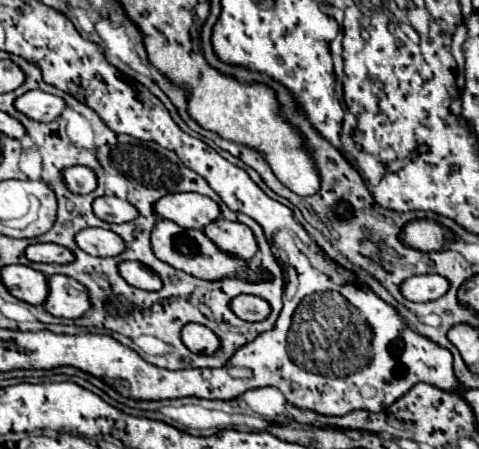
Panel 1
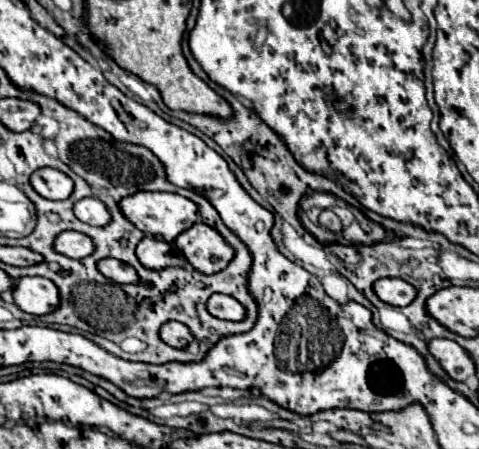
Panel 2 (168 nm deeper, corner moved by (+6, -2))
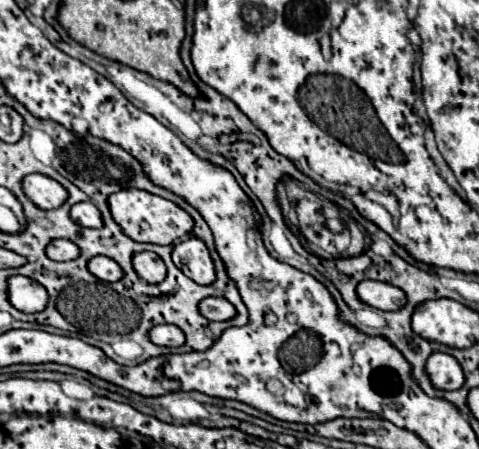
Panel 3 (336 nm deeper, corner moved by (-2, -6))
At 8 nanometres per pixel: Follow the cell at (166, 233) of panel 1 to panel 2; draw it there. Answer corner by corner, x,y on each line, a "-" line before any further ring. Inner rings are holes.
144,236
136,246
136,256
144,268
162,270
168,266
186,266
182,252
168,242
156,240
154,236

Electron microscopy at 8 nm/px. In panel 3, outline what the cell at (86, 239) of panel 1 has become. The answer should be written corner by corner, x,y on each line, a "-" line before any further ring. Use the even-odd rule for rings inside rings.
52,240
52,244
46,248
46,254
52,260
76,260
80,256
80,248
70,240

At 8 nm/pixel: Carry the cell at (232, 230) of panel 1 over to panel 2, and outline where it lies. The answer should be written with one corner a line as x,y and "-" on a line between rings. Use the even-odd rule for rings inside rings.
202,222
184,230
174,240
174,246
180,248
188,264
200,274
216,274
224,270
234,256
234,250
224,242
224,238

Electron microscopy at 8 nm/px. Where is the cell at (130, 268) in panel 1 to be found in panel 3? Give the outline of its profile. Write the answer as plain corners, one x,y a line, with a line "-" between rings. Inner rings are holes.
94,256
88,262
88,270
104,282
118,282
120,278
124,278
124,270
120,268
120,264
116,264
112,258
106,256

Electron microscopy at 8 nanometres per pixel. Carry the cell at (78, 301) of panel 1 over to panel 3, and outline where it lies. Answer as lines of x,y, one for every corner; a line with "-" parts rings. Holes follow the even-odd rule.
12,276
10,284
10,304
16,310
34,314
42,312
48,304
48,292
42,284
26,276

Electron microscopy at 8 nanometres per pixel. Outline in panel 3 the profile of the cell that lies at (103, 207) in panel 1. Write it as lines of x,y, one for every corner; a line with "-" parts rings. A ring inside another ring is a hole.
78,202
70,208
70,216
72,220
76,220
76,224
86,226
86,228
102,228
102,214
100,210
92,204
92,202

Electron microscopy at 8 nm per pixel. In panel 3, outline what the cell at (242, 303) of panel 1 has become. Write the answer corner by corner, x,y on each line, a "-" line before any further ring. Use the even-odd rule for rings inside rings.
204,298
204,300
200,302
200,312
202,312
202,316
206,316
208,320
216,320
216,322
230,320
230,318
236,316
234,304
230,304
230,302
224,300
224,298

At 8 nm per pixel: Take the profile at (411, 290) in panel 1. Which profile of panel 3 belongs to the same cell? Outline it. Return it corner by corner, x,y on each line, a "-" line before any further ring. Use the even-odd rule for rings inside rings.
362,280
358,284
358,296
360,300
378,310
400,310
408,302
404,290
388,282
374,282
374,280

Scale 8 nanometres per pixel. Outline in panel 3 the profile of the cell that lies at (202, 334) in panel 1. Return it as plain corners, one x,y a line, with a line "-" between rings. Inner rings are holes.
160,324
156,328
152,328
150,332
150,340
158,346
168,346
168,348
178,348
186,342
186,336
180,328
176,328
174,324

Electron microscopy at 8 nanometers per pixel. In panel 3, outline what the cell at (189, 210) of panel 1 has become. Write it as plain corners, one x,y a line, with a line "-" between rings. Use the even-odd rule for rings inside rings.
136,188
120,190
108,198
108,204
110,204
110,212
112,212
114,220
120,224
120,228
124,228
124,234
136,242
176,244
184,236
188,236
194,228
194,220
186,210
182,210
178,204
174,204
166,198
154,196
144,190
136,190

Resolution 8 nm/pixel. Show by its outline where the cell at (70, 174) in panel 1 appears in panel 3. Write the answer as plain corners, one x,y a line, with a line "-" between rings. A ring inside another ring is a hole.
28,174
24,178
24,192
38,208
44,210
60,208
68,200
68,190
44,174

